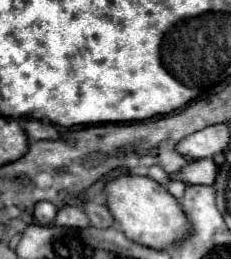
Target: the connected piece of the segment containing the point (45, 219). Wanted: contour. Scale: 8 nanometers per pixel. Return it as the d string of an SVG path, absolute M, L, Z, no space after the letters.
M37 202L35 204L35 220L39 224L49 226L49 224L53 224L55 216L57 216L57 208L51 202Z

